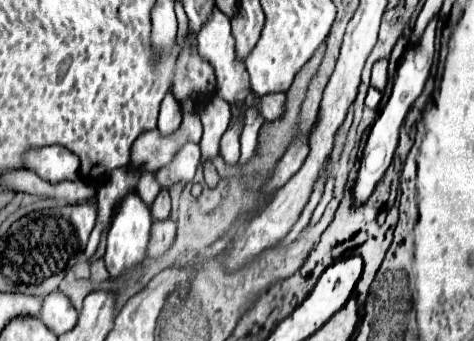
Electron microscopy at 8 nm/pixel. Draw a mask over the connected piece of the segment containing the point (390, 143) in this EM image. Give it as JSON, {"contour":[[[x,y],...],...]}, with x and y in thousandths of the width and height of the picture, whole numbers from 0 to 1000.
{"contour":[[[920,56],[899,79],[899,97],[882,120],[882,132],[852,161],[852,173],[844,185],[844,202],[840,202],[840,226],[831,238],[827,279],[823,279],[814,314],[806,320],[802,343],[793,349],[793,361],[781,378],[781,396],[776,396],[776,413],[772,413],[772,431],[768,431],[768,449],[764,449],[764,466],[759,466],[755,519],[751,519],[747,548],[743,548],[743,601],[751,601],[751,607],[781,584],[793,537],[806,525],[810,501],[819,496],[819,484],[827,472],[827,455],[835,443],[835,425],[840,425],[840,390],[844,390],[844,372],[857,349],[857,331],[865,326],[869,302],[882,290],[882,279],[895,261],[895,243],[899,243],[907,196],[911,196],[911,173],[916,173],[916,85],[920,85]]]}

